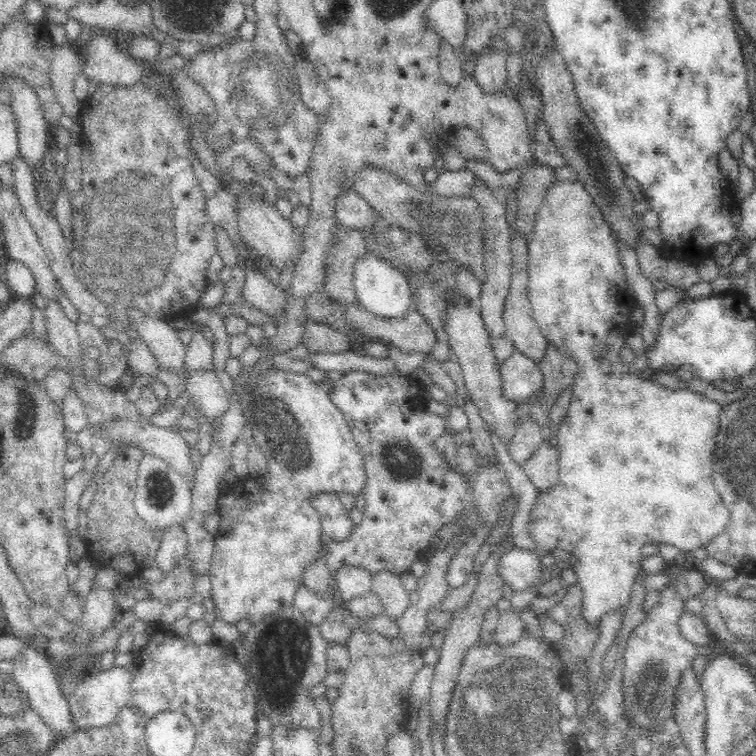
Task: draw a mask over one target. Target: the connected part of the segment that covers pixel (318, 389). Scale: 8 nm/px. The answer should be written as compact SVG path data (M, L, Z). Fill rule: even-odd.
M272 361L267 362L268 368L264 373L261 373L254 381L253 386L240 394L240 406L247 422L247 428L252 434L258 449L267 459L268 467L264 474L252 477L249 482L252 488L247 490L246 480L242 480L240 486L236 486L236 492L240 492L242 503L237 503L234 506L234 495L232 496L232 483L228 484L228 488L224 488L220 493L220 498L217 502L217 510L219 516L218 528L213 534L209 542L212 544L212 554L210 558L210 568L206 574L209 576L210 584L212 585L211 601L214 604L214 613L218 619L236 625L240 620L248 620L250 627L257 625L260 621L272 616L272 613L279 611L282 607L293 605L293 602L298 595L300 589L304 588L304 577L307 568L316 560L320 559L323 542L321 541L322 525L320 518L315 508L313 500L322 493L339 493L350 492L350 494L362 493L364 488L364 464L362 456L358 451L358 446L354 441L350 427L344 420L342 413L338 407L330 400L327 394L326 384L313 382L308 375L297 374L294 370L285 371L283 368L274 368Z

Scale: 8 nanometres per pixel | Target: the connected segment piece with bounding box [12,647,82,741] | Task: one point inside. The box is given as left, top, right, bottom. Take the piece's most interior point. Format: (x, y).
(34, 674)

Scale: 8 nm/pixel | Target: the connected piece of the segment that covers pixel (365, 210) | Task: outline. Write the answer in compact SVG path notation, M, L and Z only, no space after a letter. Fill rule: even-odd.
M352 189L342 192L334 200L336 222L346 228L364 230L374 220L375 213L375 210Z

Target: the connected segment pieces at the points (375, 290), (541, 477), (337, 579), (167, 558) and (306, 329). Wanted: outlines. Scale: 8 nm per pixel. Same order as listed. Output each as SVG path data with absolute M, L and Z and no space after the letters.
M362 254L352 268L352 286L359 306L382 319L401 318L411 308L411 289L406 277L381 256Z
M544 440L536 452L521 466L530 482L540 491L552 488L559 474L559 453L556 445Z
M346 565L338 568L333 578L342 599L348 601L366 595L371 590L372 576L365 568Z
M172 524L164 528L162 532L161 545L153 564L156 564L156 567L167 575L175 567L182 554L186 552L188 537L182 524Z
M309 319L301 326L303 334L300 345L306 348L307 355L339 354L350 350L348 334L337 332L326 324Z

